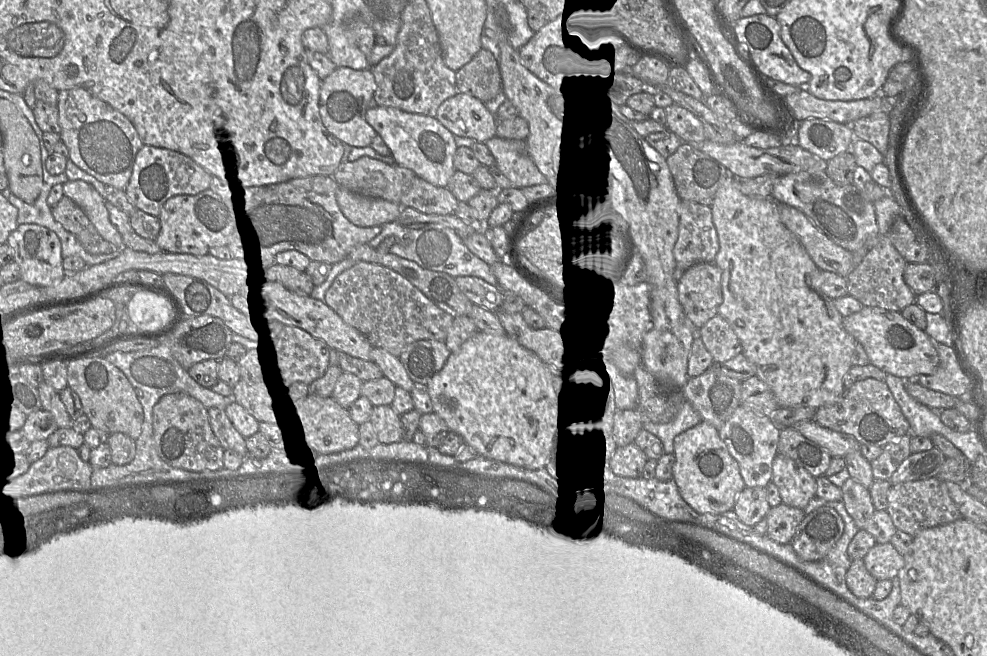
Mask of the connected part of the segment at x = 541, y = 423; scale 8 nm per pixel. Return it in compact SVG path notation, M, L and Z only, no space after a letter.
M477 331L450 354L444 367L427 383L433 413L446 423L450 432L462 436L479 456L527 469L543 467L556 459L565 426L572 419L573 395L566 378L566 367L557 356L553 360L542 360L506 332L496 335Z

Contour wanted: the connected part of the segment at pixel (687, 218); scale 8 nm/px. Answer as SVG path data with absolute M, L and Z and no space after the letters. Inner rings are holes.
M681 200L678 239L673 249L677 270L684 272L697 263L714 262L718 251L719 239L711 206Z

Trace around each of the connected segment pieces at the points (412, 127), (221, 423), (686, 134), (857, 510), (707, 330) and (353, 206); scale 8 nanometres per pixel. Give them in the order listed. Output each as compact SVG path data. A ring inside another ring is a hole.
M377 106L366 111L365 119L389 147L396 164L412 170L417 177L435 186L447 187L456 172L454 156L458 146L455 136L436 117Z
M209 408L211 429L224 449L230 449L245 457L248 456L245 438L236 430L224 410Z
M676 103L664 108L664 111L667 129L684 143L697 145L706 140L703 124L693 113Z
M850 477L841 486L841 493L841 501L847 513L858 529L864 529L875 511L869 490Z
M717 314L698 329L705 348L714 363L726 362L742 353L742 344L734 330L721 315Z
M343 187L337 190L337 202L343 214L356 226L382 226L397 221L402 206L383 199L368 198Z

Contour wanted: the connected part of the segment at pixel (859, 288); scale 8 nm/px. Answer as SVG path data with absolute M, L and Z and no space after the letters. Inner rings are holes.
M887 235L878 237L878 242L868 251L851 273L846 277L848 294L864 306L881 307L901 312L916 301L916 294L906 284L903 274L907 261L898 252Z

